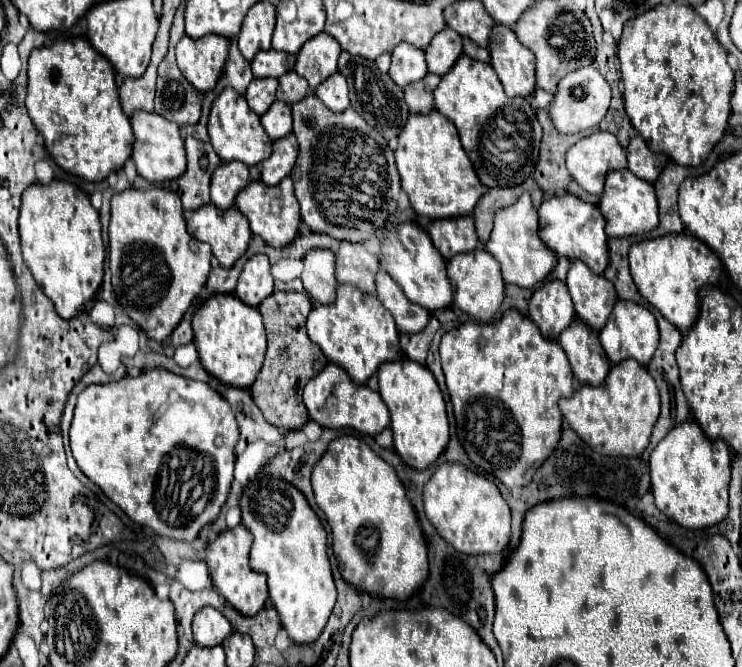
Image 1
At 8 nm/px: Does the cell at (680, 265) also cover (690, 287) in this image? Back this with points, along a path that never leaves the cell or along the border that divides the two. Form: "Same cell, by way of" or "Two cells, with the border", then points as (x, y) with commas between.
Same cell, by way of (686, 279)

